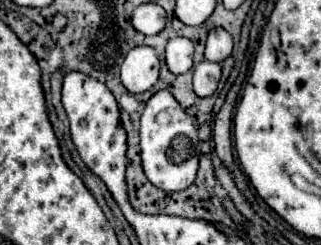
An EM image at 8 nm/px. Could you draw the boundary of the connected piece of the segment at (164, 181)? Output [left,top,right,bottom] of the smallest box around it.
[140,90,200,192]

